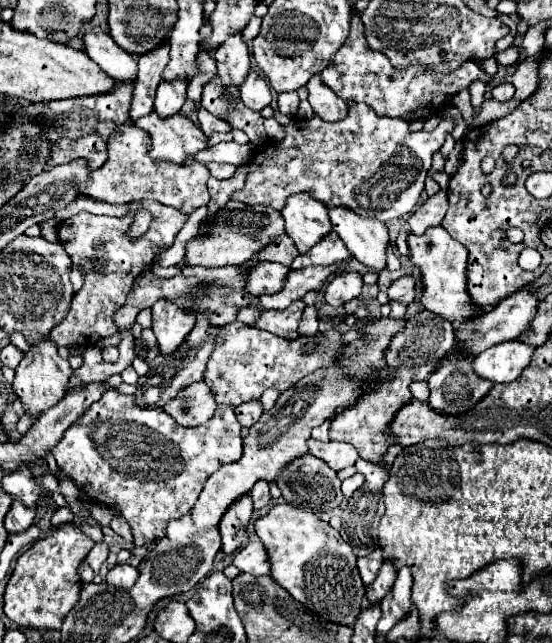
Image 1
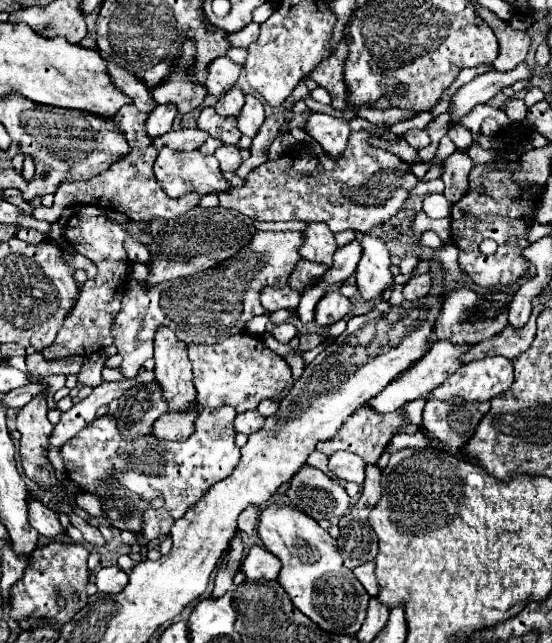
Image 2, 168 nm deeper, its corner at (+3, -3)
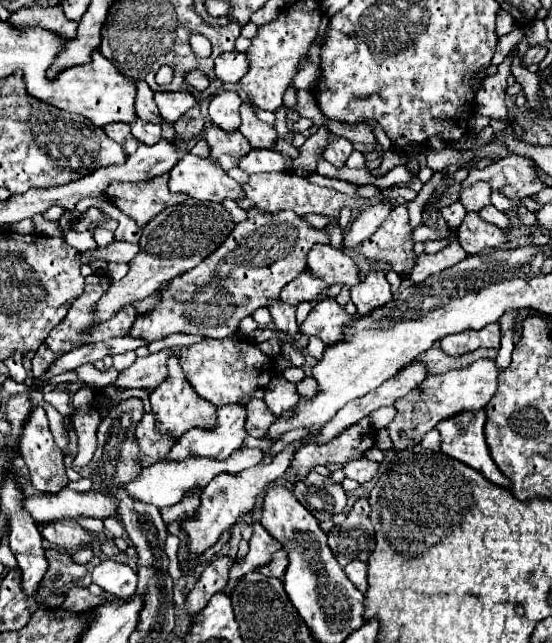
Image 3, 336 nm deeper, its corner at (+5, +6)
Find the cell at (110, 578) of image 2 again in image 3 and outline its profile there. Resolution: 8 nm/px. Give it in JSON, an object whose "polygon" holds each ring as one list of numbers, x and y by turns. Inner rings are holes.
{"polygon":[[108,558,108,560,100,562,92,570,90,576,92,576,94,584,98,584,108,594,114,594,118,598,130,598,136,594,136,584,138,584,136,572,130,566,120,564,116,560]]}

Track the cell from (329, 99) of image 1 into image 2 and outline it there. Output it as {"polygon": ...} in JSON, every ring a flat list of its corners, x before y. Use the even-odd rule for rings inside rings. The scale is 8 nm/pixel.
{"polygon":[[312,113,304,131,314,141,318,141,324,151,328,151,332,157,338,157,348,143,350,125,342,117,334,117,328,113]]}

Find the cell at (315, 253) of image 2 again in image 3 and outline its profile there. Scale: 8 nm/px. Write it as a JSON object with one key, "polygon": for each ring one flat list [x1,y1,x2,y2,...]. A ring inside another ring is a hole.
{"polygon":[[314,246,308,254,308,270,312,270,316,278,322,278,328,286,342,284,350,290,360,282,354,260,344,256,342,250,334,250,332,246]]}

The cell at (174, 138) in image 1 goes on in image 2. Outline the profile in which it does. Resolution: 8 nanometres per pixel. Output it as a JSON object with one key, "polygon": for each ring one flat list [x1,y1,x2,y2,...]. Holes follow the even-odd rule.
{"polygon":[[162,147,158,153,158,159,154,163,154,175,156,175,156,181,160,183,160,187,170,197,180,197,192,189,196,189,200,195,230,189,230,183,222,177,218,159,214,155,202,155,198,149,196,151,168,151,168,147]]}

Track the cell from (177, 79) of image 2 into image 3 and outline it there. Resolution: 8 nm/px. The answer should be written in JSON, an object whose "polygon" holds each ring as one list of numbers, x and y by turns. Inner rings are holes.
{"polygon":[[156,92,154,100,160,108,160,116,164,122,176,122,186,110,190,110,196,100,190,92]]}

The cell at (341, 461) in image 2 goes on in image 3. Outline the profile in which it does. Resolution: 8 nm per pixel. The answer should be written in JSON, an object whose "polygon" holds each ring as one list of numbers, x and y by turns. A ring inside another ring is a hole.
{"polygon":[[358,458,358,460,350,460,348,464,344,464,346,478,356,480,358,484,372,480,376,472,378,472,378,462,372,462,368,458]]}

